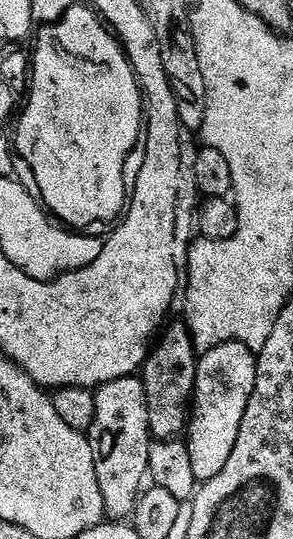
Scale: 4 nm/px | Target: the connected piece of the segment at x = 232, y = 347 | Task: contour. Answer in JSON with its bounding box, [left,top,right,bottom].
[185,341,257,483]

